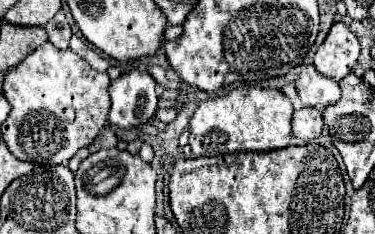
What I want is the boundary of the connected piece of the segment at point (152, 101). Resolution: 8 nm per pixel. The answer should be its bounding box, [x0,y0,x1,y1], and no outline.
[110,70,158,130]

